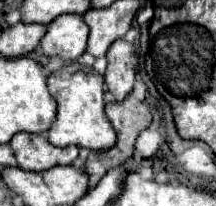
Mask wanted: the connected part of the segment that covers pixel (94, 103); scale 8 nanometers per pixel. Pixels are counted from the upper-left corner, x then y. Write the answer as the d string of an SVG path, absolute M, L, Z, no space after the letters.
M65 65L61 71L55 71L47 79L49 91L57 101L57 119L47 131L47 139L55 147L77 145L85 149L109 149L115 143L115 131L105 115L103 101L103 77L85 65Z

